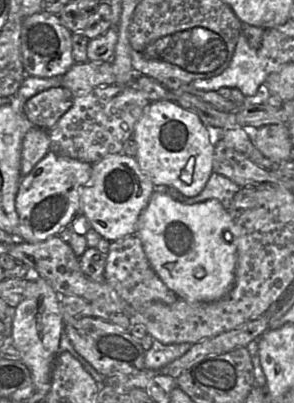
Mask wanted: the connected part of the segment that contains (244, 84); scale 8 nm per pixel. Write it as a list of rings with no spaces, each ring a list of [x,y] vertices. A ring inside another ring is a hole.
[[[240,34],[229,66],[218,76],[192,82],[201,91],[218,91],[220,88],[239,89],[245,97],[253,97],[267,79],[263,61]]]

